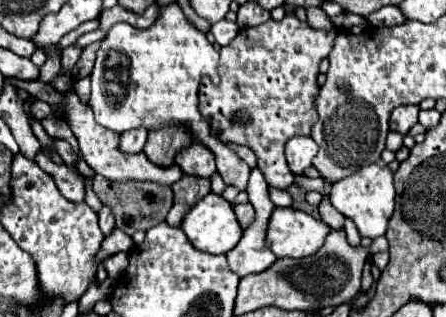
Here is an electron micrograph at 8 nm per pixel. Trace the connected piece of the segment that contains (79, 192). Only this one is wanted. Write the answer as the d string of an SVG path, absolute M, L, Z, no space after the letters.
M42 151L38 153L38 161L36 161L46 173L50 173L56 181L56 187L60 189L60 193L72 201L72 203L82 203L86 197L86 187L84 187L84 179L74 173L72 169L66 169L66 165L56 165L52 163L50 157L46 157Z

